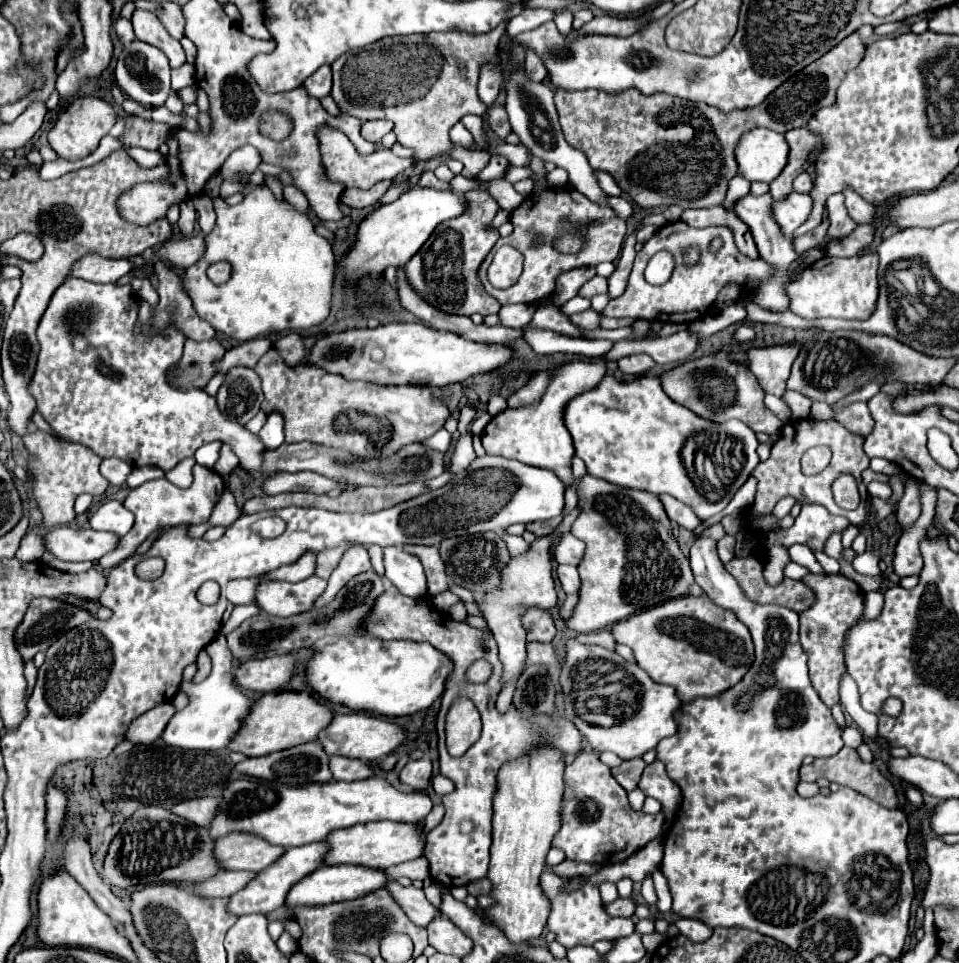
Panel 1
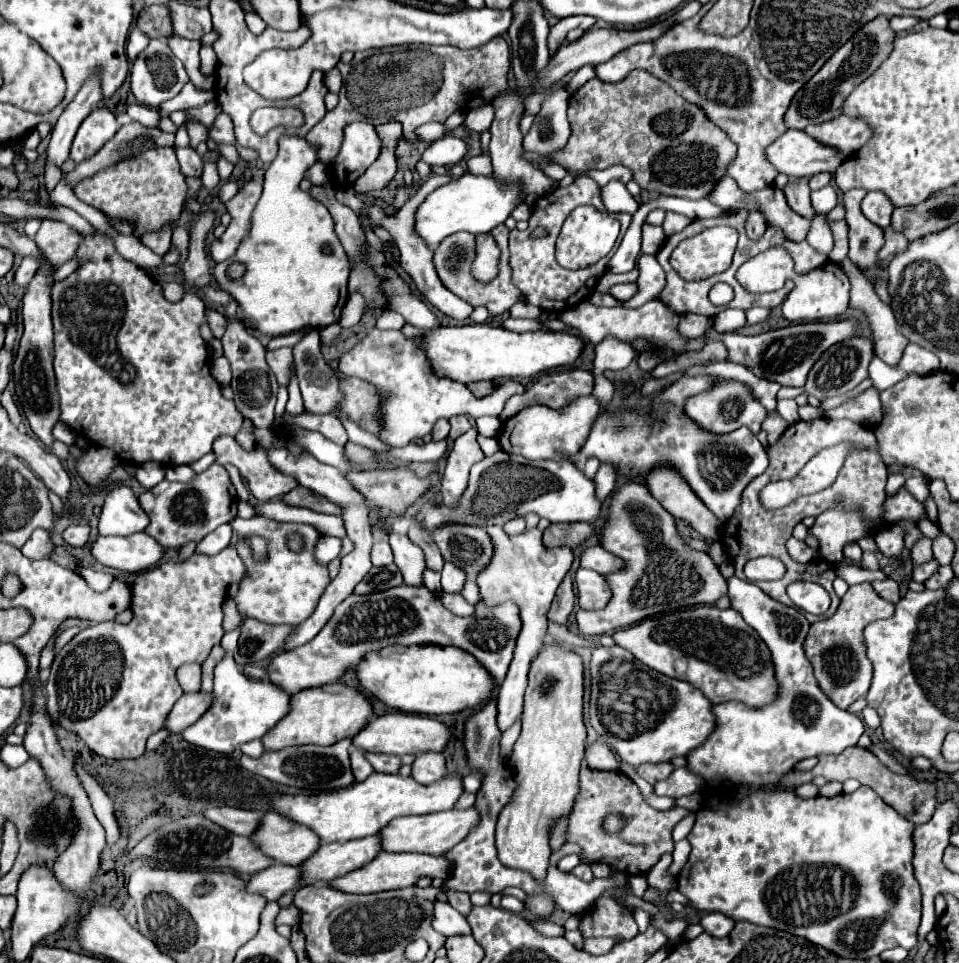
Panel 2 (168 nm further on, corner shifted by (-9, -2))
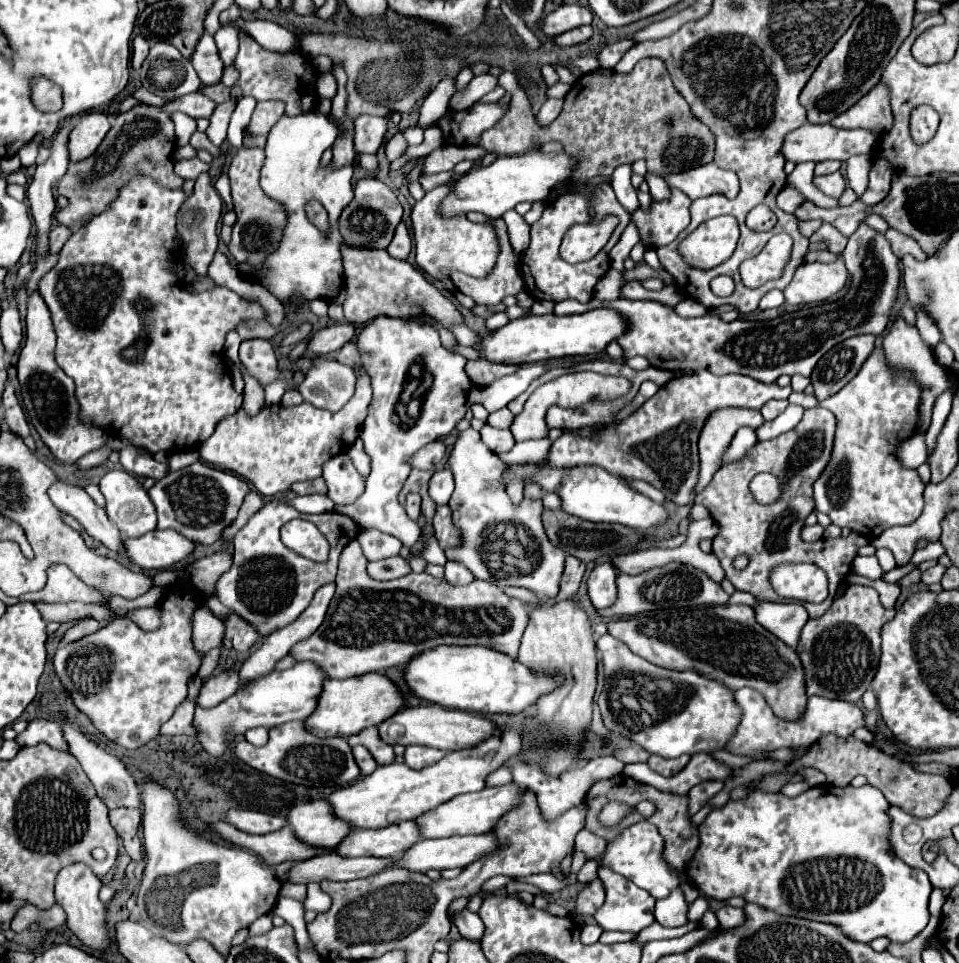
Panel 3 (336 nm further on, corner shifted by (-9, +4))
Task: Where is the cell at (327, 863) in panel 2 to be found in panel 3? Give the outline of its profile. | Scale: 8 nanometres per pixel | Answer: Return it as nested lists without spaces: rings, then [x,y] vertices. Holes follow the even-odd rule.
[[[399,822],[383,830],[353,830],[339,842],[335,854],[343,858],[369,856],[369,858],[389,858],[407,850],[411,844],[421,840],[415,822]]]

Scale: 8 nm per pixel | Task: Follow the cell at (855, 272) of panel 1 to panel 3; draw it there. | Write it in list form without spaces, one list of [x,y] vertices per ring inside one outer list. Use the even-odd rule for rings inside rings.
[[[809,262],[797,268],[785,292],[787,304],[821,304],[843,290],[849,279],[845,264]]]

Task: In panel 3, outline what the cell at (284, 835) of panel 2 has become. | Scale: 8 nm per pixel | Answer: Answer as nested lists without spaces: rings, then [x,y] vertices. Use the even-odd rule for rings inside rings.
[[[313,800],[297,804],[287,814],[287,824],[295,836],[309,846],[335,848],[351,830],[343,820],[335,818],[331,806],[325,800]]]

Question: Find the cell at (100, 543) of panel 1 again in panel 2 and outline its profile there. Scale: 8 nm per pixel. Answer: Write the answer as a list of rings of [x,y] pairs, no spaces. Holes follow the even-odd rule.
[[[145,532],[135,536],[99,536],[93,544],[93,556],[105,566],[139,574],[157,566],[165,556],[165,548]]]

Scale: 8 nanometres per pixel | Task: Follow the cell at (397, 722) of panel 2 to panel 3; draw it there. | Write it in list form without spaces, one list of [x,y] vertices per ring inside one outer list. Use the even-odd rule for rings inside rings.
[[[429,704],[429,706],[415,706],[415,708],[401,708],[397,714],[393,714],[391,718],[383,720],[379,726],[379,738],[383,736],[383,742],[395,746],[395,744],[403,744],[403,746],[431,746],[431,748],[439,748],[439,750],[461,750],[461,748],[471,748],[477,742],[485,740],[487,736],[493,734],[495,726],[487,720],[481,718],[477,714],[471,712],[463,712],[463,710],[449,710],[437,704]]]

